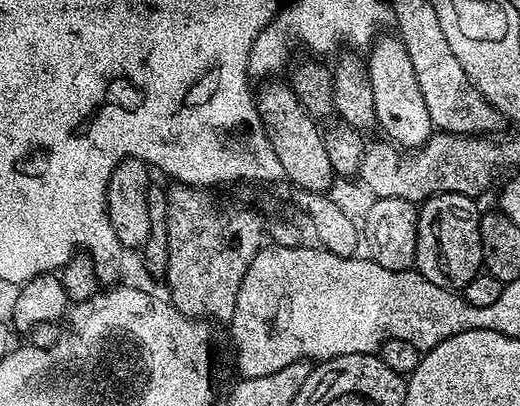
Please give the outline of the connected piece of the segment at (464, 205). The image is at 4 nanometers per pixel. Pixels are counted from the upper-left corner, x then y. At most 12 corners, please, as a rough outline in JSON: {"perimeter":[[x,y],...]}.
{"perimeter":[[459,192],[418,208],[416,271],[460,290],[483,271],[480,208]]}

